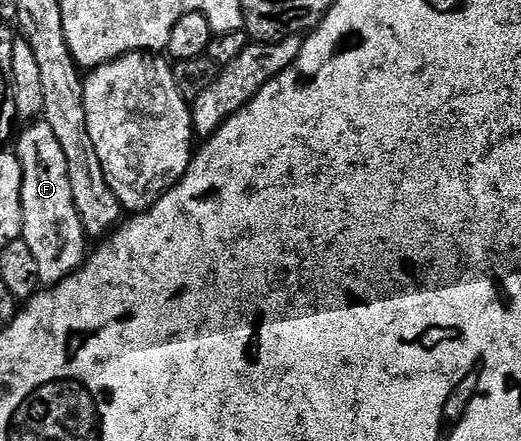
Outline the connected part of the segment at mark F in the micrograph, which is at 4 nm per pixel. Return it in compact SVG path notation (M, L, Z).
M43 120L23 128L25 130L20 134L20 150L18 149L22 168L22 237L26 244L30 244L30 252L34 252L34 264L38 264L41 283L51 288L83 266L86 235L74 202L66 152L62 150L58 136L54 136L54 132Z

